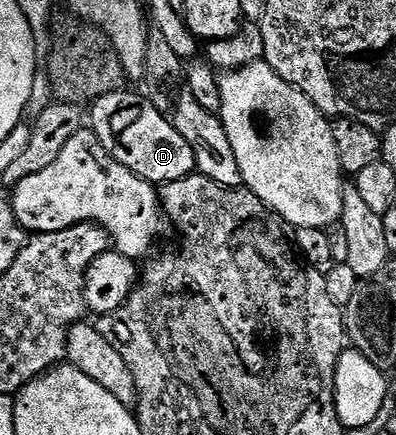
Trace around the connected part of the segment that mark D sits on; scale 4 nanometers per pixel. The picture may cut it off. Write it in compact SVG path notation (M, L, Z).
M119 91L102 96L90 107L91 132L100 139L110 157L128 167L137 177L151 183L165 183L184 179L195 172L194 151L188 139L180 135L178 128L167 114L156 111L152 103L142 98L141 92Z

